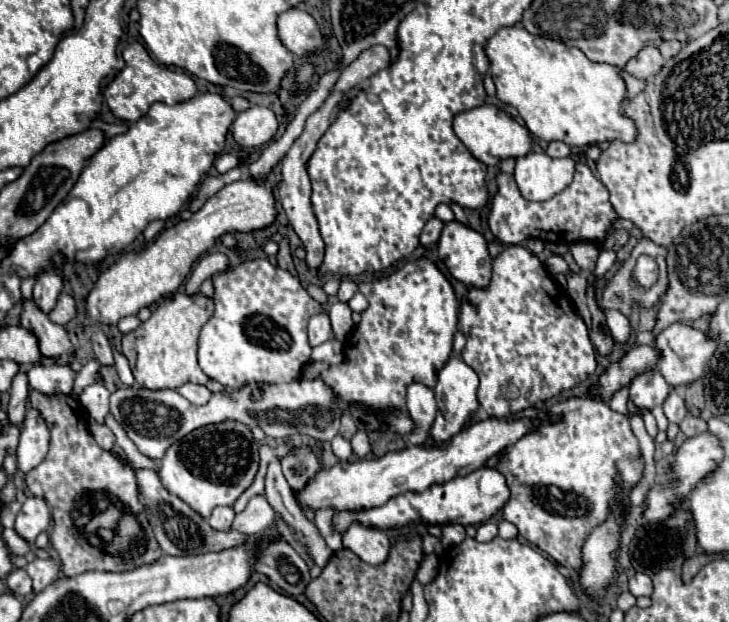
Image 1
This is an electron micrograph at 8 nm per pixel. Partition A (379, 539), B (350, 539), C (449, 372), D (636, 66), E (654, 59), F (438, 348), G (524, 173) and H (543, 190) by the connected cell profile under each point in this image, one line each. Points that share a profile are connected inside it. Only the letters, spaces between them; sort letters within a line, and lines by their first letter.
A B
C
D E
F
G H

